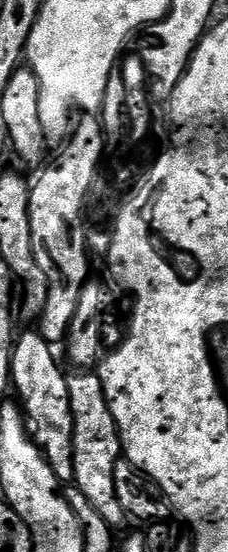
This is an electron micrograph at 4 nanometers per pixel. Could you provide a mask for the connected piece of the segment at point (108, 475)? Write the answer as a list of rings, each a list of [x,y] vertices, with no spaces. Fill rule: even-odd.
[[[73,371],[68,374],[69,402],[73,411],[73,472],[76,488],[93,504],[95,511],[110,527],[127,521],[124,506],[116,491],[117,464],[123,460],[121,433],[100,376],[93,371]]]

